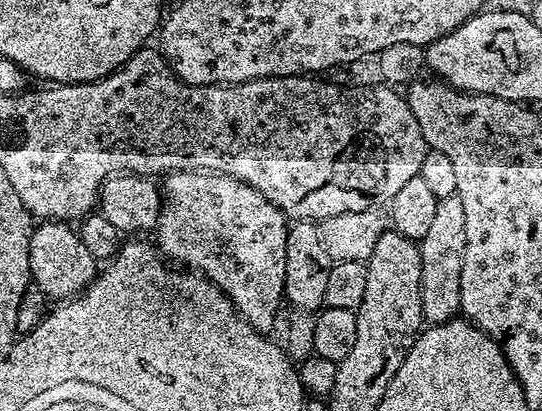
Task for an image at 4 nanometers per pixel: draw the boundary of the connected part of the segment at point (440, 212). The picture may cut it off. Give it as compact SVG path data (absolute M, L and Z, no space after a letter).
M454 194L439 200L433 222L425 232L425 237L418 240L421 253L421 313L422 322L427 325L447 323L460 314L461 303L461 261L465 249L465 213L461 210L459 196Z

